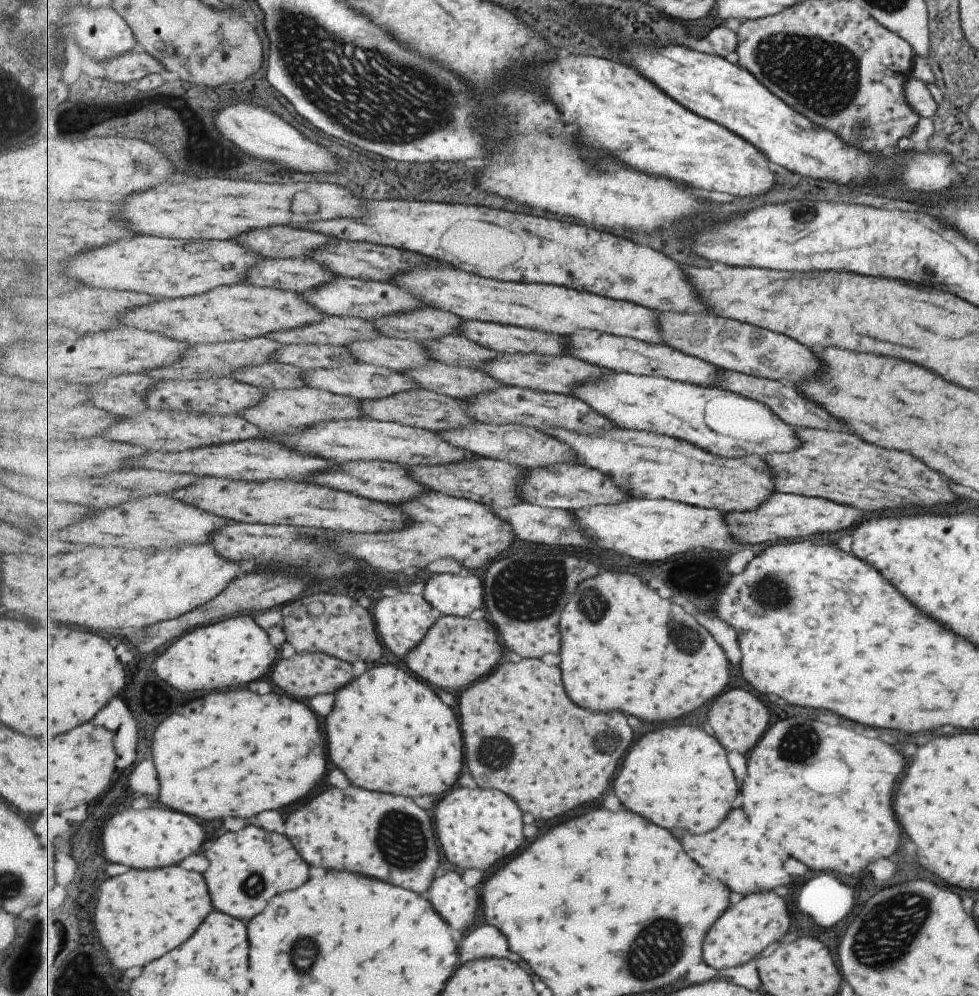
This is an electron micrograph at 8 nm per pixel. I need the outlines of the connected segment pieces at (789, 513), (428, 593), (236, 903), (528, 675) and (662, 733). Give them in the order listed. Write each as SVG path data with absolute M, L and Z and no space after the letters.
M774 493L756 510L723 514L732 537L741 545L769 544L779 540L795 540L812 534L835 532L842 528L853 527L862 519L861 512L852 506L794 493Z
M433 574L425 582L424 597L429 604L432 604L443 615L455 615L458 617L467 617L475 610L485 609L485 594L483 594L483 582L479 576L468 574Z
M245 826L239 832L223 834L207 848L205 853L210 860L210 866L205 872L205 880L208 882L213 906L221 912L233 914L235 918L251 920L253 916L261 914L271 902L271 898L275 898L279 892L299 888L309 880L309 864L301 858L301 854L295 850L291 840L283 834L267 832L257 826Z
M539 658L521 662L506 660L489 678L465 690L459 700L467 766L477 786L513 794L521 810L533 814L537 820L555 820L581 804L597 802L609 788L627 748L635 740L627 714L591 712L577 706L565 692L559 666L549 666Z
M665 726L661 730L645 734L645 736L635 742L633 750L627 755L624 765L619 770L617 780L615 780L615 792L625 804L625 808L637 812L642 816L647 816L649 820L657 822L660 826L665 826L677 838L681 840L687 834L703 834L711 832L721 826L725 821L725 816L733 810L733 802L739 794L739 784L735 778L733 768L729 766L727 750L719 744L719 740L711 734L707 734L699 726Z

